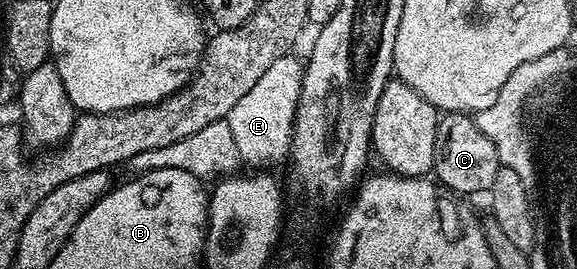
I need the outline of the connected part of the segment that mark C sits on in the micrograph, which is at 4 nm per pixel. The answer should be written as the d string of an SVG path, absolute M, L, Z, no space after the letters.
M466 112L446 113L439 121L439 141L435 147L434 175L444 189L452 193L483 192L493 186L497 178L497 170L501 167L499 155L489 138L481 134L474 119Z

